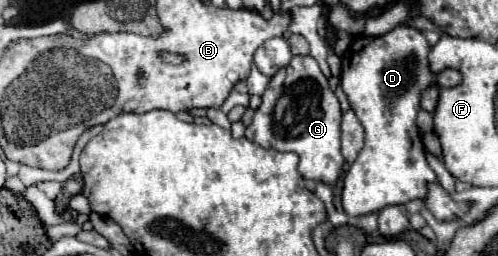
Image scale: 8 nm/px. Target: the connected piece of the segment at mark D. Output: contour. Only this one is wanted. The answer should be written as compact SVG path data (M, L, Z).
M396 26L378 38L356 38L342 56L342 88L366 130L366 142L358 158L344 176L342 206L350 216L380 212L392 204L406 204L426 196L426 184L436 182L436 174L426 162L422 136L416 128L420 94L432 84L450 88L460 84L456 70L434 76L428 68L430 46L412 26Z

